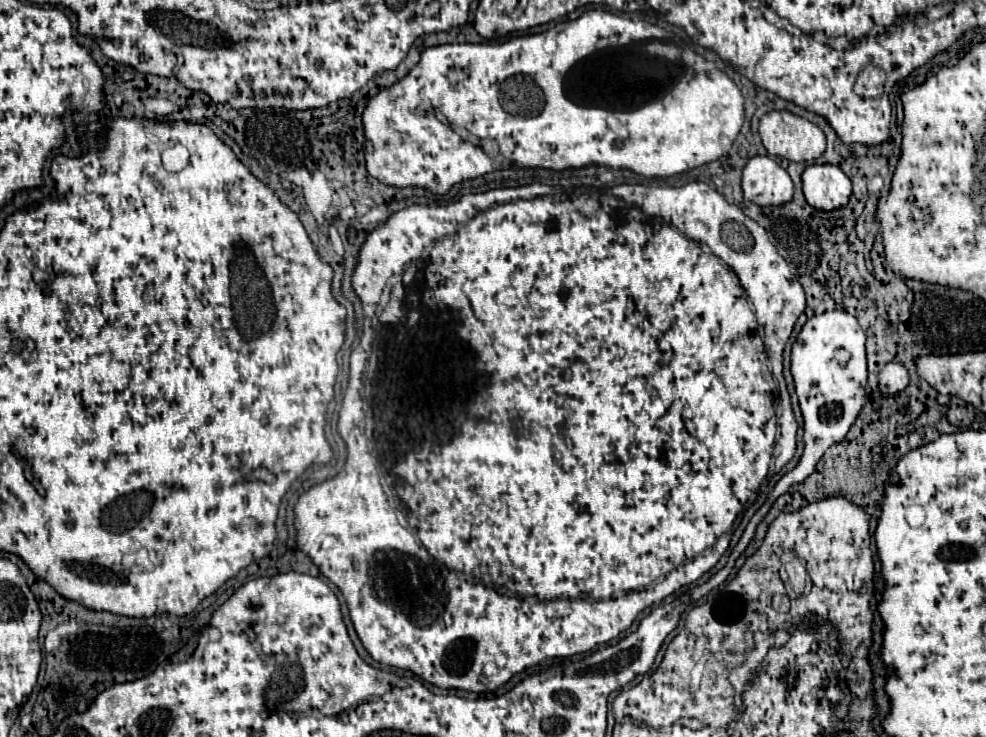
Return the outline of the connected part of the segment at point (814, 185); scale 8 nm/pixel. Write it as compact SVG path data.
M814 164L802 174L802 190L812 208L836 210L848 202L852 182L838 166Z

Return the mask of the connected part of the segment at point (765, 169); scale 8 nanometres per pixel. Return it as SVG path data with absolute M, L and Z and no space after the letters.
M754 156L742 170L744 198L758 206L782 206L792 200L794 184L788 172L768 156Z

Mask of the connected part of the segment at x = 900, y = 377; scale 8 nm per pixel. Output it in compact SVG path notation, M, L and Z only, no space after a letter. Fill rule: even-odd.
M890 362L878 372L878 388L882 396L896 396L910 384L910 374L900 362Z

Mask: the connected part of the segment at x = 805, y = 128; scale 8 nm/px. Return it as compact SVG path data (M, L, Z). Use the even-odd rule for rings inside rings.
M772 110L768 114L764 114L760 118L760 126L758 126L760 138L764 148L768 150L770 156L780 156L786 160L794 160L794 162L806 162L812 164L816 158L820 158L826 150L826 136L824 132L810 120L800 118L788 110Z

